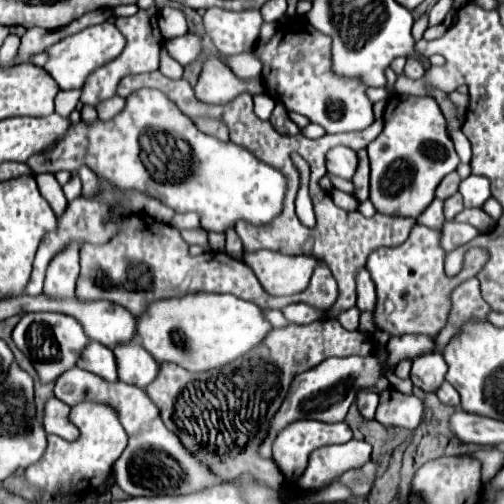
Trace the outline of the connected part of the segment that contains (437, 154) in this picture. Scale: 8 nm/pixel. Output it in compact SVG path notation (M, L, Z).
M393 94L385 108L383 132L367 146L371 160L371 196L377 212L417 218L435 198L439 182L459 166L447 134L447 122L431 96Z

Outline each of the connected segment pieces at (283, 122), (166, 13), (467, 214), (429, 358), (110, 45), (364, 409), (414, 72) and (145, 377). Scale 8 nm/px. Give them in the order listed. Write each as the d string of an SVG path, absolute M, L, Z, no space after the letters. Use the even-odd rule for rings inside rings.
M277 102L277 106L275 106L275 110L273 110L273 114L271 114L269 122L271 122L271 124L273 124L273 128L275 128L277 132L281 132L281 134L289 134L289 136L293 136L293 134L297 134L297 132L299 132L297 124L289 118L287 108L285 108L281 102Z
M169 6L163 8L159 12L159 28L161 28L165 40L185 36L187 34L187 24L185 24L183 12L175 10L175 8L169 8Z
M465 208L461 214L455 216L455 222L467 222L473 224L475 228L479 228L481 232L489 232L493 228L493 218L489 214L485 214L481 208Z
M433 352L413 362L411 382L425 392L435 392L445 382L445 374L447 374L447 364L443 356L439 352Z
M113 22L89 26L77 34L63 38L61 42L49 46L45 50L49 54L49 60L43 68L53 76L53 80L59 84L61 90L68 90L63 92L71 92L73 88L83 88L83 84L91 72L113 62L121 54L121 50L125 48L125 44L127 44L125 36L117 30L117 26Z
M363 390L361 394L357 394L357 406L363 418L373 420L375 418L375 410L379 406L379 394L371 392L371 390Z
M409 58L407 64L405 64L405 76L407 78L413 78L413 80L419 80L419 78L423 78L423 74L425 74L425 70L423 70L421 62Z
M133 342L133 346L115 346L113 352L121 382L147 388L157 378L159 364L139 342Z

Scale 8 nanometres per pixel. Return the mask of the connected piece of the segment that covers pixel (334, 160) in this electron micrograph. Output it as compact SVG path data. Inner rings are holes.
M337 146L327 154L327 172L343 180L353 180L357 170L357 154L345 146Z

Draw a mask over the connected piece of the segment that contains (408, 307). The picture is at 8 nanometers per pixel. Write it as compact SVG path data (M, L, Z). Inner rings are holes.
M415 224L409 238L393 248L377 248L367 258L367 268L371 280L377 288L377 308L375 324L379 330L393 334L433 334L437 336L447 324L451 308L451 292L465 280L473 278L475 270L463 270L461 274L449 278L443 270L445 250L441 248L441 230L433 230ZM385 300L395 304L391 314L385 314Z

